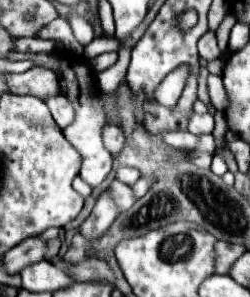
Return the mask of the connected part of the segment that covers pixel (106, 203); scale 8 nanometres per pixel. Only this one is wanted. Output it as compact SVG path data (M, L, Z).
M105 190L105 192L99 194L99 198L97 198L97 202L95 202L95 208L93 208L93 212L89 214L89 218L81 224L81 234L83 234L85 238L89 238L89 240L99 238L99 236L111 226L111 222L113 222L117 216L119 216L119 208L117 208L117 204L113 202L109 190Z

